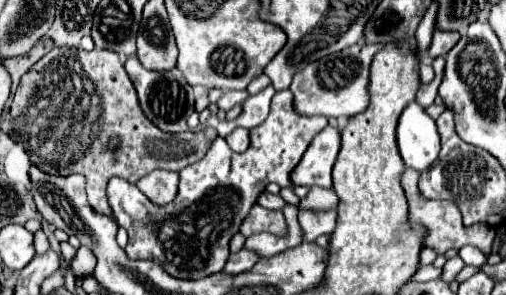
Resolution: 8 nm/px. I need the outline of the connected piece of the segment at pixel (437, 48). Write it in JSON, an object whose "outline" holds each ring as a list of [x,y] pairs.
{"outline":[[[436,31],[432,37],[432,43],[428,47],[428,55],[430,59],[436,59],[440,55],[446,55],[456,43],[458,43],[460,35],[452,33],[452,31]]]}

